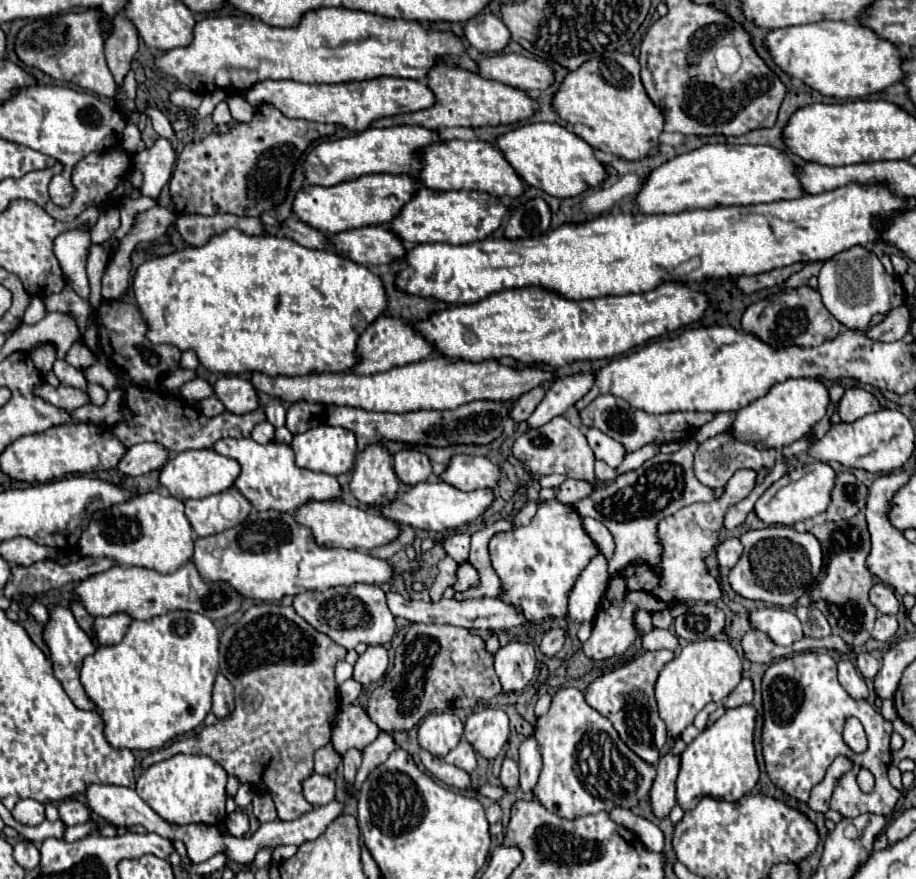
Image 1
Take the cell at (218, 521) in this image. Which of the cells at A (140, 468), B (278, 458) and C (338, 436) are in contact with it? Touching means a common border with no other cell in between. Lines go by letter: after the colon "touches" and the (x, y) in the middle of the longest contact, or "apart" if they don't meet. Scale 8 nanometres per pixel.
A: apart
B: touches (243, 496)
C: apart

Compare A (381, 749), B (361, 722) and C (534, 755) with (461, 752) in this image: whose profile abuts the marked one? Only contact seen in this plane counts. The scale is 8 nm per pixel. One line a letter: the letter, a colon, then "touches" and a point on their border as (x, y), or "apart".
A: apart
B: apart
C: apart

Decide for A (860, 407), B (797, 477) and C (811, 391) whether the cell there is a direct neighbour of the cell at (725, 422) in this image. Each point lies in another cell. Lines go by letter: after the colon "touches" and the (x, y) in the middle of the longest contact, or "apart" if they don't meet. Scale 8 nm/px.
A: apart
B: apart
C: touches (732, 422)

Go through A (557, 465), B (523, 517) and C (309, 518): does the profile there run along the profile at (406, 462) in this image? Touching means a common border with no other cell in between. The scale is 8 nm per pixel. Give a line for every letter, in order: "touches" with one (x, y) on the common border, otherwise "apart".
A: apart
B: apart
C: apart

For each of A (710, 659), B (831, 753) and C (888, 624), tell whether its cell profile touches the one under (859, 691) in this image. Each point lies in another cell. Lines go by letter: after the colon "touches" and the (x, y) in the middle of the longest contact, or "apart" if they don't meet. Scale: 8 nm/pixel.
A: apart
B: touches (843, 686)
C: apart

